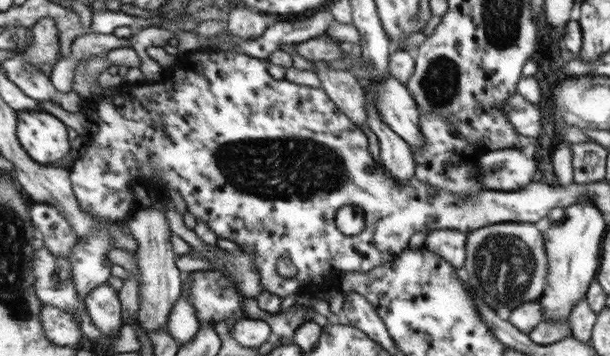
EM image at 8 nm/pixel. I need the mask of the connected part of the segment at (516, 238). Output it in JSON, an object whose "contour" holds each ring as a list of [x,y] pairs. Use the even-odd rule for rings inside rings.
{"contour":[[[505,222],[479,228],[467,237],[466,263],[459,269],[459,277],[473,286],[476,296],[491,306],[495,311],[506,306],[513,310],[528,301],[537,300],[547,285],[547,252],[545,238],[533,222]]]}

